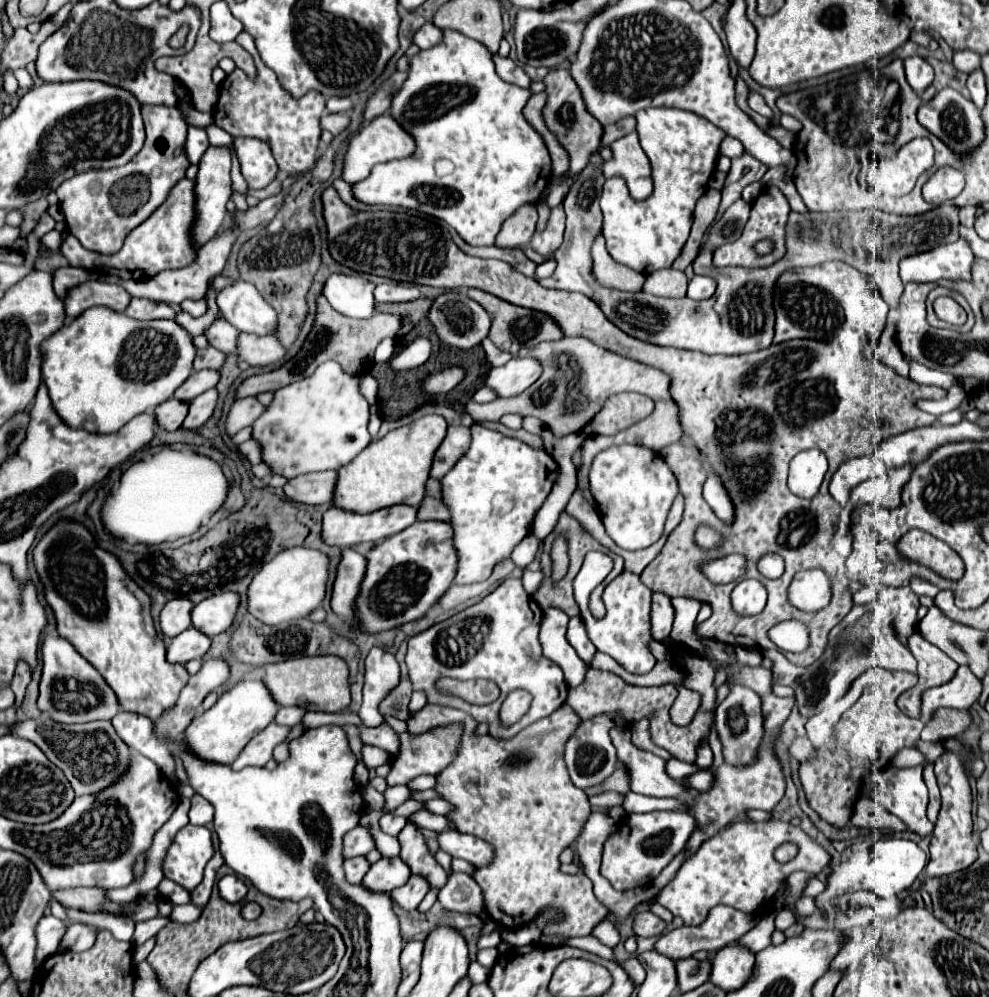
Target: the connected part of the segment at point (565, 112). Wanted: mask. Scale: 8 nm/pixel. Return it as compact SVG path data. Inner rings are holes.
M567 69L551 71L545 77L545 85L547 85L547 95L549 95L547 107L543 111L545 123L557 135L561 145L571 155L569 173L579 173L587 165L589 157L599 149L603 125L599 125L599 121L595 121L595 117L591 117L591 113L587 113L587 105L583 101L583 95L579 95L579 85L575 85L575 81Z

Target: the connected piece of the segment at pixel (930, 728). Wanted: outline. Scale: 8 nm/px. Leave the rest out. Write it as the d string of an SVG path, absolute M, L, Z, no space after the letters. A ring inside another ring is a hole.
M939 709L933 715L933 719L929 721L929 725L925 725L925 729L921 733L921 739L923 741L945 741L945 739L957 737L959 733L969 729L971 723L973 723L971 711Z

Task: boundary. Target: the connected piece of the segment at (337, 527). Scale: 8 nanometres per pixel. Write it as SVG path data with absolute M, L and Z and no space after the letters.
M391 505L391 507L383 507L375 513L347 513L345 509L339 507L329 507L323 515L323 541L327 545L337 545L337 547L349 547L349 545L357 545L361 541L381 541L385 537L391 537L403 529L407 529L413 521L415 521L415 509L411 505Z

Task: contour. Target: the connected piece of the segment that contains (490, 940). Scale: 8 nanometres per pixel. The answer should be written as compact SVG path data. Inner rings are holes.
M499 930L493 931L488 935L483 935L479 938L477 947L478 950L485 948L497 947L498 944L502 941L501 934Z

